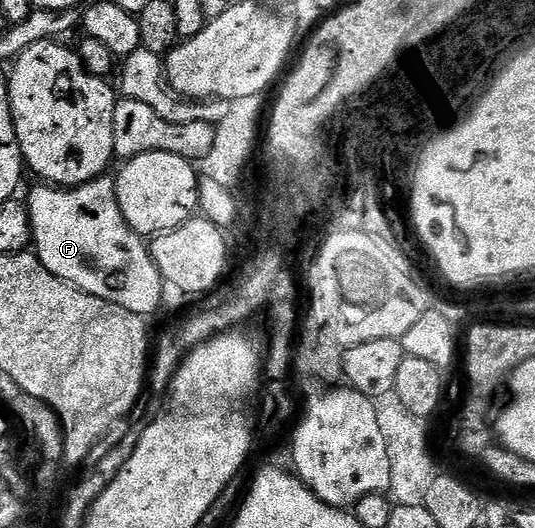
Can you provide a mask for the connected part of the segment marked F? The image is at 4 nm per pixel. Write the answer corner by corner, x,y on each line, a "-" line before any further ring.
104,173
91,183
79,187
60,189
54,185
35,185
31,196
25,199
27,212
31,215
31,237
33,250
40,261
57,278
72,283
77,289
105,301
113,301
129,313
144,317
151,314
163,303
165,280
160,275
155,260
151,258
144,236
138,235
125,221
119,203
115,199
115,180

